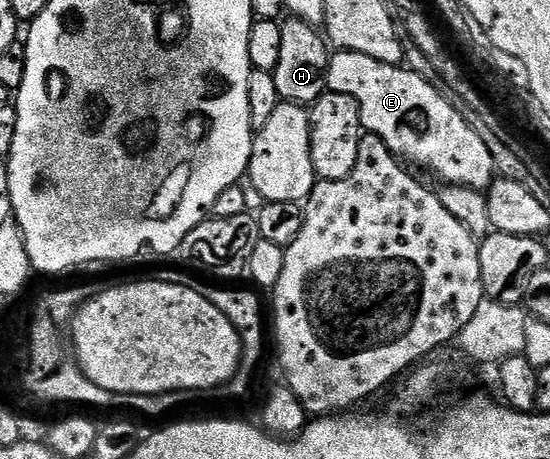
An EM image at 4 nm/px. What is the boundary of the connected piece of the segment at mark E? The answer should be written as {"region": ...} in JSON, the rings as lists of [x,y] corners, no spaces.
{"region":[[[340,50],[331,53],[326,85],[333,93],[352,96],[360,104],[363,131],[380,136],[399,159],[431,170],[436,177],[443,178],[443,183],[489,190],[496,177],[496,165],[488,145],[435,83],[406,69],[405,65],[384,64],[360,52]]]}

